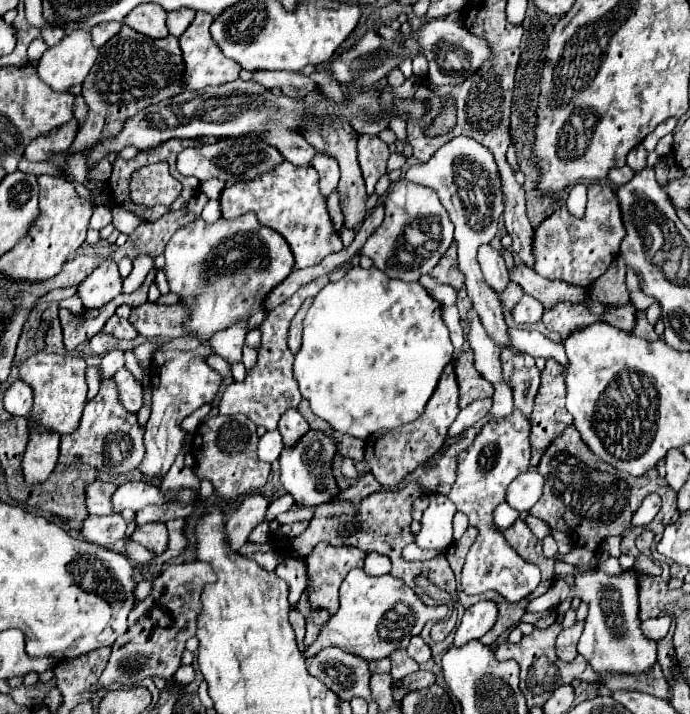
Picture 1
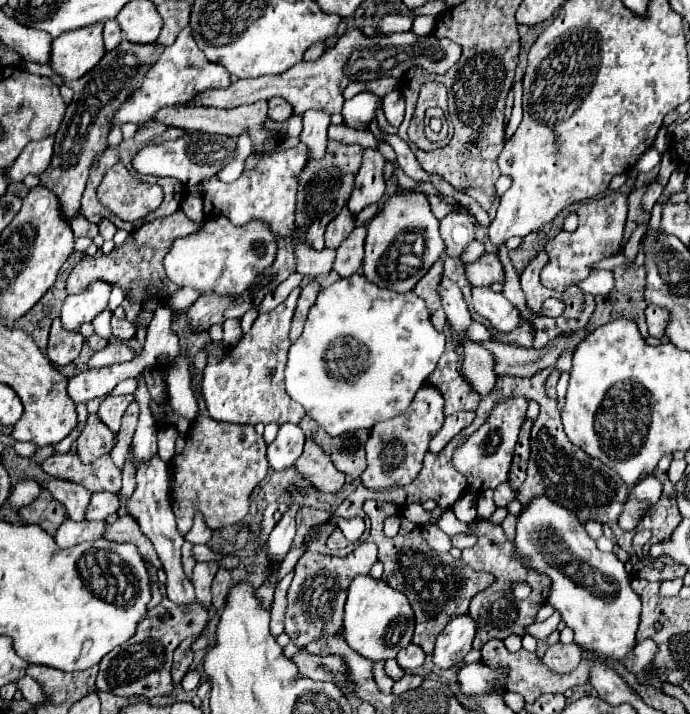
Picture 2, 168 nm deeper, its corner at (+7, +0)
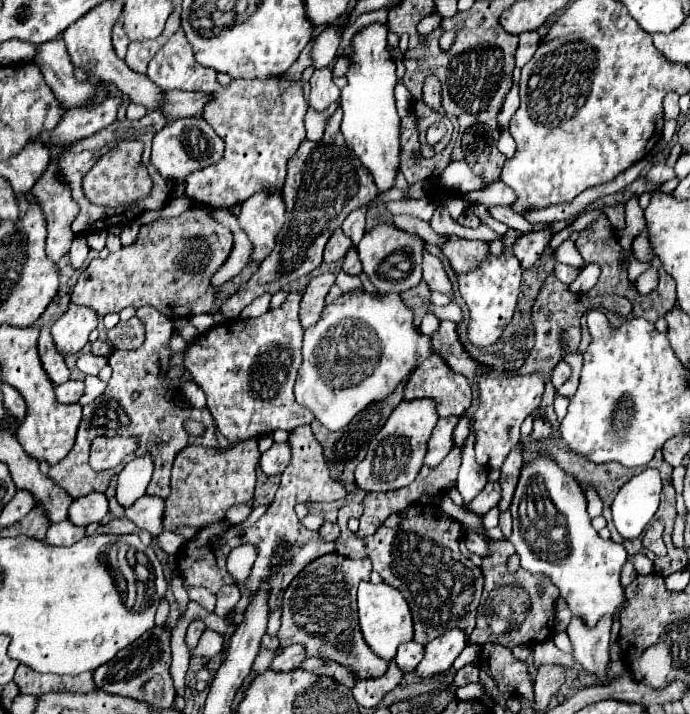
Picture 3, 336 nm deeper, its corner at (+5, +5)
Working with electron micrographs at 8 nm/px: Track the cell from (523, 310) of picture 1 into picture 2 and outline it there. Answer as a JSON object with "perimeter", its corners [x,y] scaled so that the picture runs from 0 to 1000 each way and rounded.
{"perimeter":[[[684,402],[684,427],[687,436],[707,447],[710,458],[725,466],[748,461],[757,450],[751,433],[728,410],[716,410],[710,402]]]}

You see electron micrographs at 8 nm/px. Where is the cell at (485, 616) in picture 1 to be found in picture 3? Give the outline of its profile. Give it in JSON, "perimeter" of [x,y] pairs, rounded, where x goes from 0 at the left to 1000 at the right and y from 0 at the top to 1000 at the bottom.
{"perimeter":[[[667,880],[646,882],[638,894],[629,894],[623,902],[617,902],[617,916],[603,936],[606,947],[623,950],[632,941],[646,941],[675,902],[678,896],[672,882]]]}

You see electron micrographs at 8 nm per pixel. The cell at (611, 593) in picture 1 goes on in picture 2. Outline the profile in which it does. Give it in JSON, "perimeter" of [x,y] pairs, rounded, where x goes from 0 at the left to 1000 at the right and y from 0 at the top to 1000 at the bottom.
{"perimeter":[[[777,693],[777,699],[771,699],[771,704],[765,704],[765,710],[759,710],[751,721],[745,766],[754,780],[765,783],[765,797],[797,808],[800,825],[794,845],[814,861],[817,873],[832,884],[832,901],[838,901],[843,909],[864,912],[867,917],[893,926],[904,923],[907,915],[919,909],[925,864],[930,850],[928,836],[913,822],[913,805],[907,803],[904,789],[890,775],[872,775],[832,718],[826,718],[820,710],[812,710],[788,693]]]}

